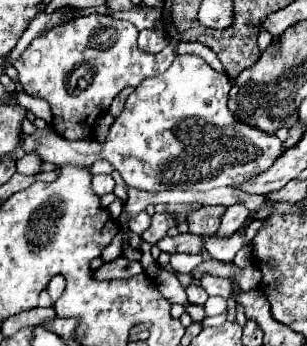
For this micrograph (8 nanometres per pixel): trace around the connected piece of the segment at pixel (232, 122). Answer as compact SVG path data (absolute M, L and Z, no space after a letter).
M177 56L173 64L159 76L145 78L127 98L125 110L115 118L107 142L69 142L57 136L53 130L35 130L33 134L21 132L23 152L35 152L43 162L53 162L55 166L91 166L97 158L109 160L125 184L145 190L145 192L163 192L163 190L211 190L217 186L239 186L245 180L265 172L281 156L281 140L273 134L241 122L229 108L227 96L231 90L231 80L227 74L215 72L199 56Z

